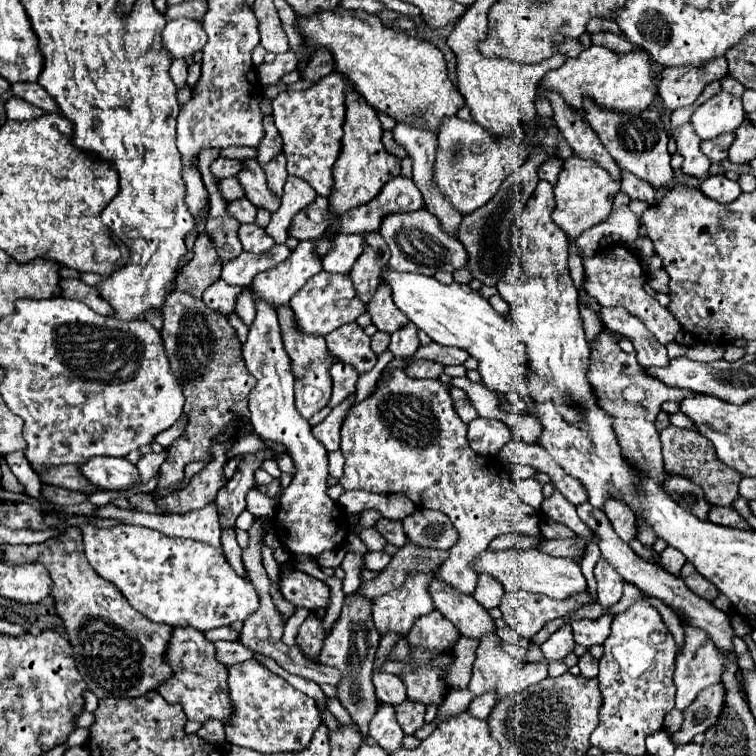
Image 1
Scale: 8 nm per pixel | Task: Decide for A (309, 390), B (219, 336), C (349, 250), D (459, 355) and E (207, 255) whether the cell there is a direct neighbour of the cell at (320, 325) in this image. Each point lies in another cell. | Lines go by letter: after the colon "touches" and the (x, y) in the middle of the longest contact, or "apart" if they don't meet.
A: touches (297, 324)
B: apart
C: touches (335, 273)
D: apart
E: apart

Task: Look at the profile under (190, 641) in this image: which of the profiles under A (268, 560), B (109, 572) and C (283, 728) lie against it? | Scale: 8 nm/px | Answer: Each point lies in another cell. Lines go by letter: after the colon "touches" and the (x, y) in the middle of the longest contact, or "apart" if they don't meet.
A: apart
B: touches (191, 627)
C: touches (230, 697)

